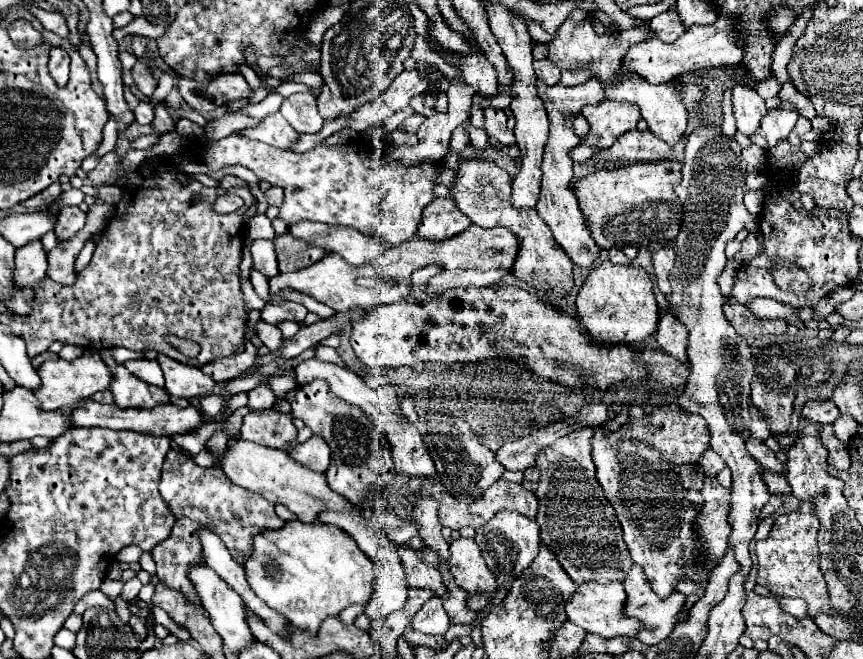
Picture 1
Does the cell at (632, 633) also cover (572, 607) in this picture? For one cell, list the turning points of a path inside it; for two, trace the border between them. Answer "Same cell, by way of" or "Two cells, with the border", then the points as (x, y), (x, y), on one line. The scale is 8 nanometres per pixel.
Same cell, by way of (611, 619), (594, 612)

